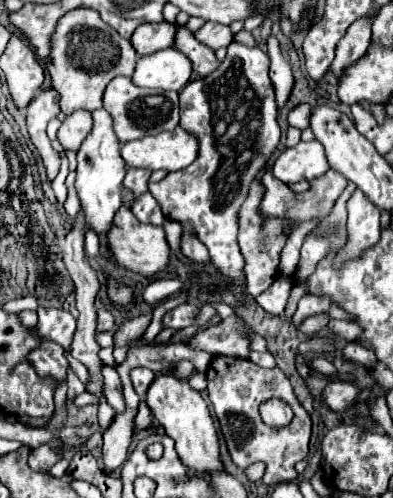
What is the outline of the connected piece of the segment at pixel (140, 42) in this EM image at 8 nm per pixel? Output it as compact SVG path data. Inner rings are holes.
M158 22L158 24L142 24L136 28L132 40L134 50L140 56L148 56L154 54L158 50L170 48L174 44L174 34L176 34L176 26L170 22Z

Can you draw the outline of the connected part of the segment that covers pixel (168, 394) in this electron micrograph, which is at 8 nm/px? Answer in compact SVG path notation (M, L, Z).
M158 374L154 378L150 390L146 392L146 404L150 406L156 422L164 426L166 436L170 436L176 442L176 452L178 452L182 464L188 468L190 478L194 478L196 472L200 472L200 474L224 472L214 420L210 416L206 402L202 400L202 396L198 392L194 392L188 386L188 382L180 382L174 374L168 374L168 376Z

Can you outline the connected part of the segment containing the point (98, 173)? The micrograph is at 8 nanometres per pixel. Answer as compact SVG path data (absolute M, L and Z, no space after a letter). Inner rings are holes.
M102 108L98 112L92 112L94 128L90 136L82 142L78 150L78 168L76 168L76 194L80 198L80 206L86 218L86 228L94 230L100 238L100 256L106 260L114 260L108 248L108 230L112 228L112 218L120 208L120 188L126 174L126 164L120 156L120 144L118 138L112 132L112 120L110 114L106 114Z

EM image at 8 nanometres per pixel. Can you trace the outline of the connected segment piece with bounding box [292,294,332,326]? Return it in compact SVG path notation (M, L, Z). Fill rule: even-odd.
M304 294L298 302L298 310L292 316L292 324L298 326L304 318L312 316L314 312L328 312L330 308L330 296L316 296L316 294Z

